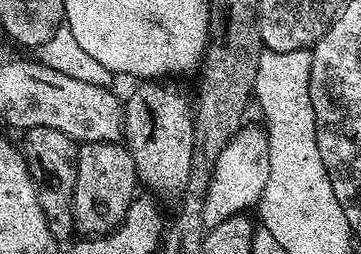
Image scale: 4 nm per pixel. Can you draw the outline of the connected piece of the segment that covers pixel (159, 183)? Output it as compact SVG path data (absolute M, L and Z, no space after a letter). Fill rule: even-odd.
M148 79L124 101L123 144L134 159L136 179L145 190L153 194L180 195L187 186L194 166L195 131L194 109L176 89L167 89L155 80Z

